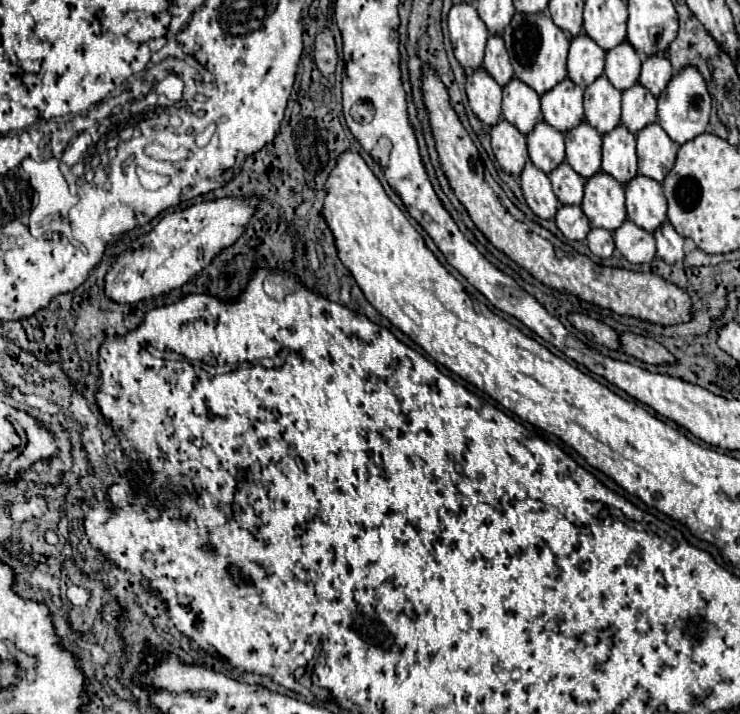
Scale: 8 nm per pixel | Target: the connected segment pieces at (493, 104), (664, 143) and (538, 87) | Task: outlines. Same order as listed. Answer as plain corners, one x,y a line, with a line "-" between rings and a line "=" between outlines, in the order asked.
482,67
468,73
466,95
468,95
470,109
488,129
500,121
500,117
502,117
502,87
490,75
484,75
=
658,123
648,125
644,131
640,131
640,135
636,135
636,139
638,139
638,173
662,183
676,163
680,145
672,143
672,139
668,139
668,135
=
516,13
512,17
512,23
502,35
514,77
526,83
530,89
534,89
538,95
544,95
546,91
554,89
560,81
566,79
566,57
568,57
568,47
570,47
570,37
560,31
552,19
548,19
548,13
544,15
520,15

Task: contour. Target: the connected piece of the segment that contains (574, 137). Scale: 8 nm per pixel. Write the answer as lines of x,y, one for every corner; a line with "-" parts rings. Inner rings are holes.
580,123
580,127
568,131
566,137
566,161
570,167
584,179
600,173
602,163
602,135
592,131
588,123

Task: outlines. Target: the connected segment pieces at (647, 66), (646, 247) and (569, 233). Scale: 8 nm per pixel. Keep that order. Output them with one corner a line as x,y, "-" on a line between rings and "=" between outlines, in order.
646,57
638,83
646,87
654,97
660,97
672,79
672,65
666,57
=
624,221
620,229
614,233
616,249
624,255
626,261
634,265
650,263
656,257
656,241
648,231
640,231
632,221
=
572,205
558,207
556,225
568,241
584,241
590,231
590,223
582,213
582,207
572,207

